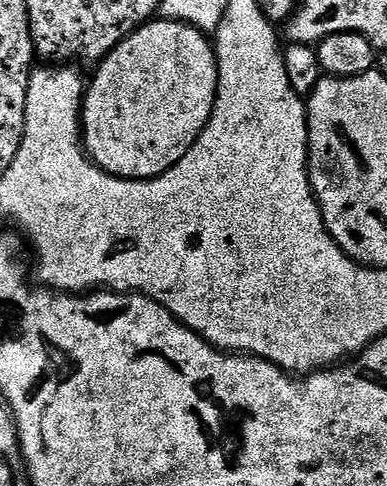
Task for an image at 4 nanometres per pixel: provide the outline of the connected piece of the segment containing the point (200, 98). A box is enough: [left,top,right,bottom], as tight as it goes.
[84,19,218,181]

